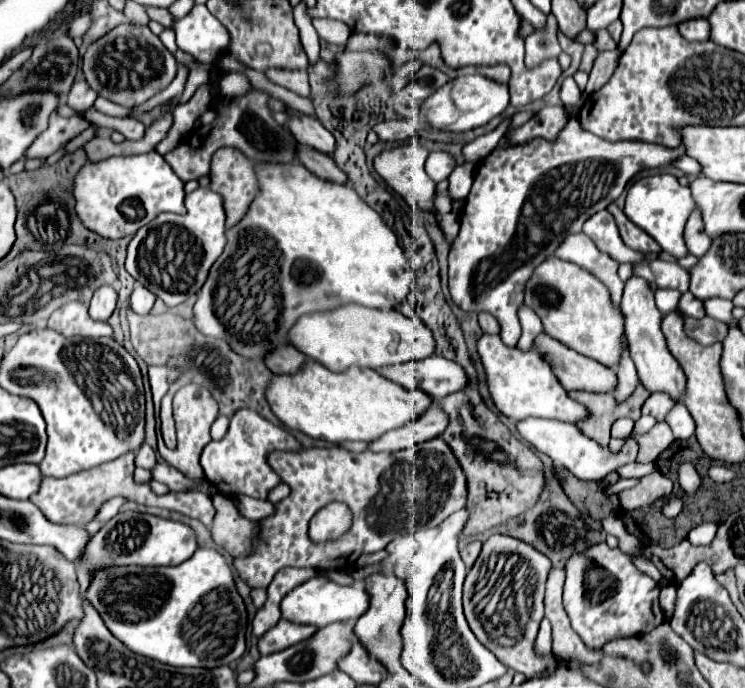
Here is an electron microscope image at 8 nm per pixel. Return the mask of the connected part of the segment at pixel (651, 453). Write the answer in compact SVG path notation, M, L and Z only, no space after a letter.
M666 422L658 423L658 430L655 432L647 432L639 438L635 438L639 442L639 462L653 462L657 460L657 456L669 448L669 444L675 440L672 431Z

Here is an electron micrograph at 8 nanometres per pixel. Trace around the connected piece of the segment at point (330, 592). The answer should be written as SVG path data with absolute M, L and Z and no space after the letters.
M317 576L307 580L305 584L293 588L281 602L281 614L285 620L291 622L303 622L303 624L313 624L317 628L323 628L331 622L347 620L355 622L363 612L369 608L369 594L363 588L363 584L353 584L353 586L339 586L325 576Z

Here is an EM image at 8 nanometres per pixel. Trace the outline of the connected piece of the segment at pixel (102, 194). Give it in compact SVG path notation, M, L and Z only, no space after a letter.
M155 150L139 156L107 158L83 166L75 178L73 196L77 200L77 214L81 222L103 238L135 236L135 232L149 224L161 212L185 212L183 180L175 176L173 168Z

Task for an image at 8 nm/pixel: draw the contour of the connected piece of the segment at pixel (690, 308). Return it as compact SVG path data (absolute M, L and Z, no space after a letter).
M685 292L685 294L681 296L681 300L679 300L679 310L681 310L683 314L687 314L687 316L693 318L694 312L705 312L703 302L697 300L695 296L691 296L689 292Z

